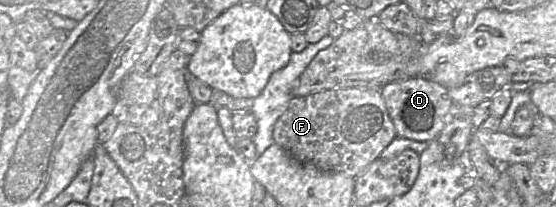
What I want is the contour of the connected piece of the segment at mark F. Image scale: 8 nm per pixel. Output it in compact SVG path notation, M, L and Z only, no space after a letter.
M356 87L293 96L273 129L275 143L295 159L324 172L345 173L354 179L396 136L381 91Z

